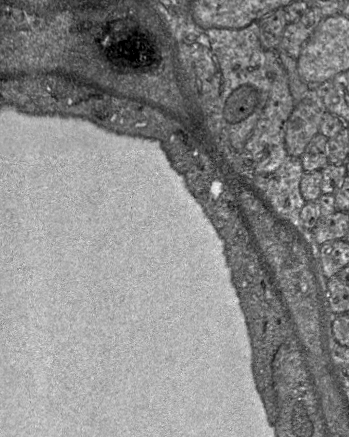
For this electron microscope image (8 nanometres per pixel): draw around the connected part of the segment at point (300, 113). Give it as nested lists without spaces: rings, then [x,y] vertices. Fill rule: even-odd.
[[[309,89],[294,107],[286,127],[285,147],[289,155],[300,157],[311,139],[319,133],[327,109],[316,89]]]

